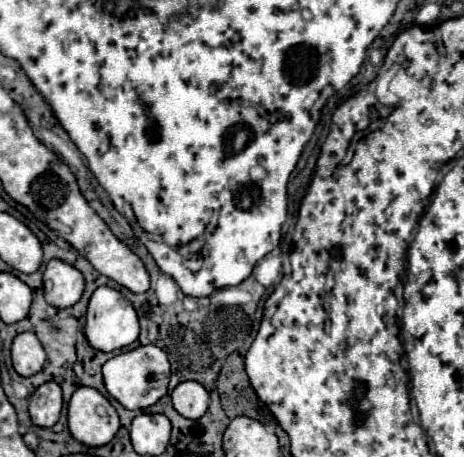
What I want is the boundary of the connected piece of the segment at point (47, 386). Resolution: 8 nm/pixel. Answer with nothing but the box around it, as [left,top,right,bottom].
[29,382,63,428]

